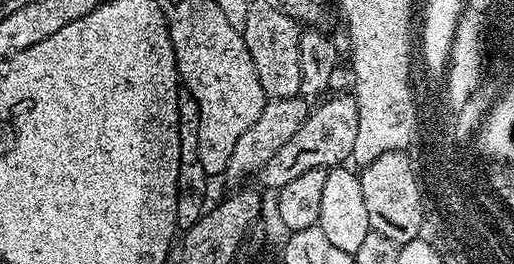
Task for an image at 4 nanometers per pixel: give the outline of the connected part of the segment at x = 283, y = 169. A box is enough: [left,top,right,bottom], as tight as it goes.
[256,95,358,190]

